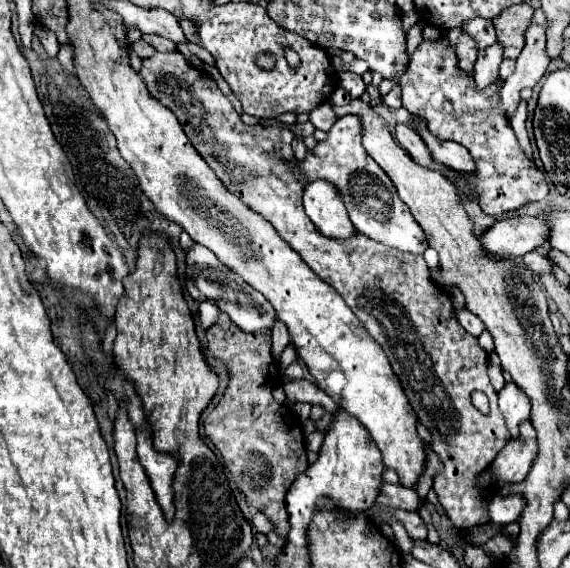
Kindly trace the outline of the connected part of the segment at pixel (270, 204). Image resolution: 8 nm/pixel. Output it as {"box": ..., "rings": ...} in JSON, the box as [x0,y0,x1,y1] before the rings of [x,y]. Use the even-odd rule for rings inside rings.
{"box":[140,52,510,530],"rings":[[[156,52],[142,62],[140,76],[150,94],[176,114],[188,140],[228,192],[236,194],[244,206],[274,226],[282,240],[344,298],[348,308],[388,354],[392,370],[400,378],[420,424],[432,434],[432,450],[444,462],[444,472],[434,480],[434,492],[452,524],[458,530],[488,524],[488,502],[496,490],[484,486],[480,476],[490,468],[496,454],[510,440],[510,434],[486,374],[488,354],[480,348],[478,338],[456,322],[452,300],[430,280],[424,258],[400,254],[400,250],[392,250],[360,232],[348,240],[322,236],[302,206],[306,178],[298,172],[298,160],[290,148],[294,140],[292,130],[284,126],[246,126],[216,82],[204,70],[194,68],[180,52]],[[474,390],[490,394],[488,416],[472,406],[470,394]]]}

